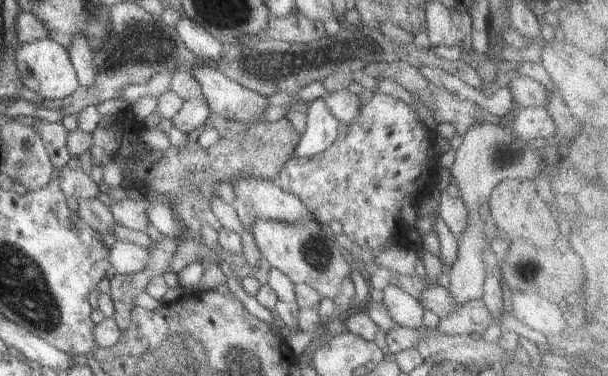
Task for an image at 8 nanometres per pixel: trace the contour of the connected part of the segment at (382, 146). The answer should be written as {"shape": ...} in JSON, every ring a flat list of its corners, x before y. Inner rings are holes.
{"shape":[[374,92,373,96,360,107,359,113,347,124,348,134,337,136,329,147,326,147,321,153,313,154,309,157,294,157,290,158,282,165,278,176,275,176,271,181,284,192,293,194,306,207,310,216,320,225,329,224,329,222,338,222,341,225,341,234,345,234,347,238,354,244,358,244,362,250,370,249,378,253,380,250,387,249,392,245,406,243,405,234,407,227,403,224,399,217,400,204,404,198,408,198,411,206,416,210,422,200,429,192,435,188,437,184,437,174,440,169,438,165,438,154,434,150,434,134,429,130,424,130,424,126,418,122,417,113,414,106,404,103,400,99,391,97,390,95]]}

